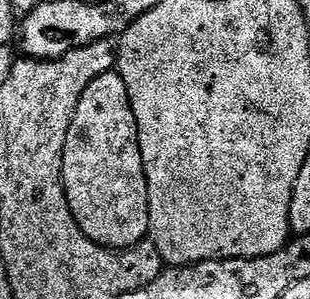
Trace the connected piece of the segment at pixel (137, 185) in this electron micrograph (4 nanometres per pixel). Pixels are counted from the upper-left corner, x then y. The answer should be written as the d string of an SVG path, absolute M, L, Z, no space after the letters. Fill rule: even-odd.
M114 70L104 72L81 92L71 126L67 130L67 142L63 150L61 183L65 185L65 200L79 230L94 244L108 250L130 250L136 248L150 235L149 187L137 141L137 123L133 108L129 104L127 86L121 73Z

